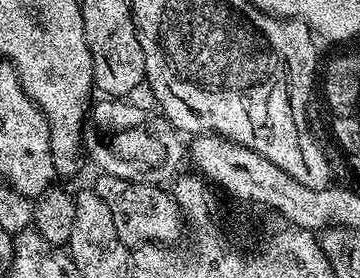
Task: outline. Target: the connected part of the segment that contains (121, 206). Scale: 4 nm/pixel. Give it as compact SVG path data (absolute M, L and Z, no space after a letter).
M101 175L99 179L100 197L110 209L110 214L114 217L114 230L118 230L118 238L122 238L124 244L139 246L155 242L172 246L179 241L176 239L186 232L184 211L180 209L178 202L167 187L130 182L126 178L106 175Z

